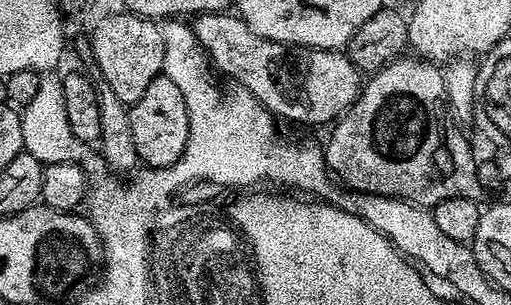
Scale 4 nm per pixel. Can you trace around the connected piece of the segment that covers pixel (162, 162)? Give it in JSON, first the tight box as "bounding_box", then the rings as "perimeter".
{"bounding_box":[129,73,189,170],"perimeter":[[[170,73],[158,74],[145,88],[141,100],[130,103],[129,124],[133,128],[133,144],[137,144],[140,163],[151,170],[166,170],[185,152],[189,132],[189,116],[185,108],[185,96],[177,88]]]}

